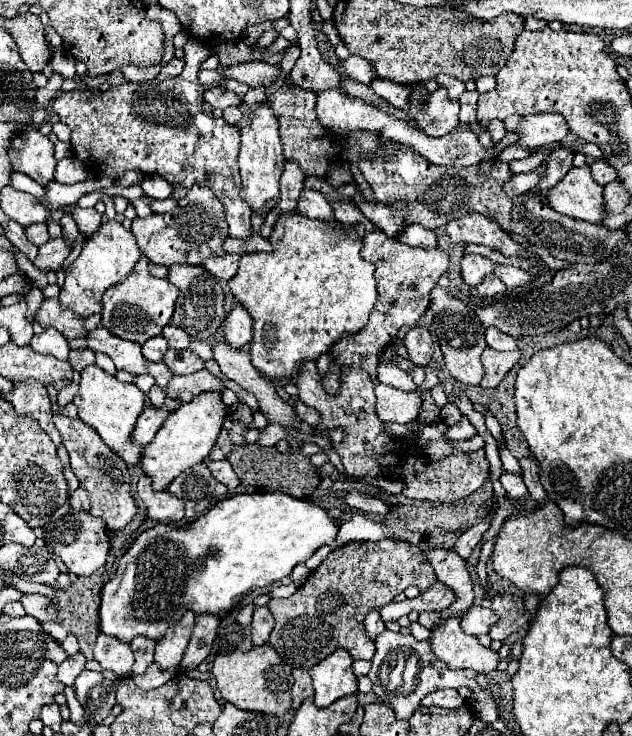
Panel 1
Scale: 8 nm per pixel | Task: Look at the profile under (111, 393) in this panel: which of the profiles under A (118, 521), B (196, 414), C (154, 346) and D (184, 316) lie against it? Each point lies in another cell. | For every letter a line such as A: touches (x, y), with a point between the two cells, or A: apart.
A: touches (103, 442)
B: touches (140, 456)
C: apart
D: apart

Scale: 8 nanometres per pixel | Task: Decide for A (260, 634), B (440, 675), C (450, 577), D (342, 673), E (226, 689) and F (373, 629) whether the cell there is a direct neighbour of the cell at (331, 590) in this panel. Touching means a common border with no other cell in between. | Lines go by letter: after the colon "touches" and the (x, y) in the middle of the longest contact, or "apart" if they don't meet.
A: touches (274, 620)
B: touches (374, 651)
C: touches (431, 565)
D: touches (331, 654)
E: touches (280, 656)
F: touches (365, 628)

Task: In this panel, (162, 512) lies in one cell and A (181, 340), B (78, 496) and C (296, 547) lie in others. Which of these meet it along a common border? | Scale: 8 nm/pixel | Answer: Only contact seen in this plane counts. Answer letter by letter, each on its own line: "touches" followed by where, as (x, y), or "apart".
A: apart
B: apart
C: touches (170, 522)

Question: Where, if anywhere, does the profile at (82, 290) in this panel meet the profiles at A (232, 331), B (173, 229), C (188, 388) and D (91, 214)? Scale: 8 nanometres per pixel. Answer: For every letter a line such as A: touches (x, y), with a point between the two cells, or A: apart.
A: apart
B: touches (136, 242)
C: apart
D: touches (94, 231)

